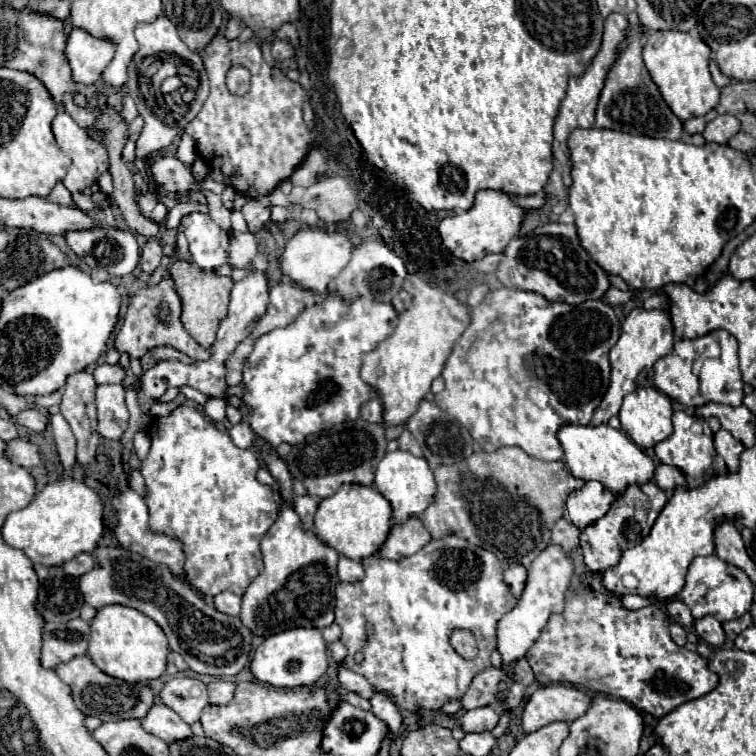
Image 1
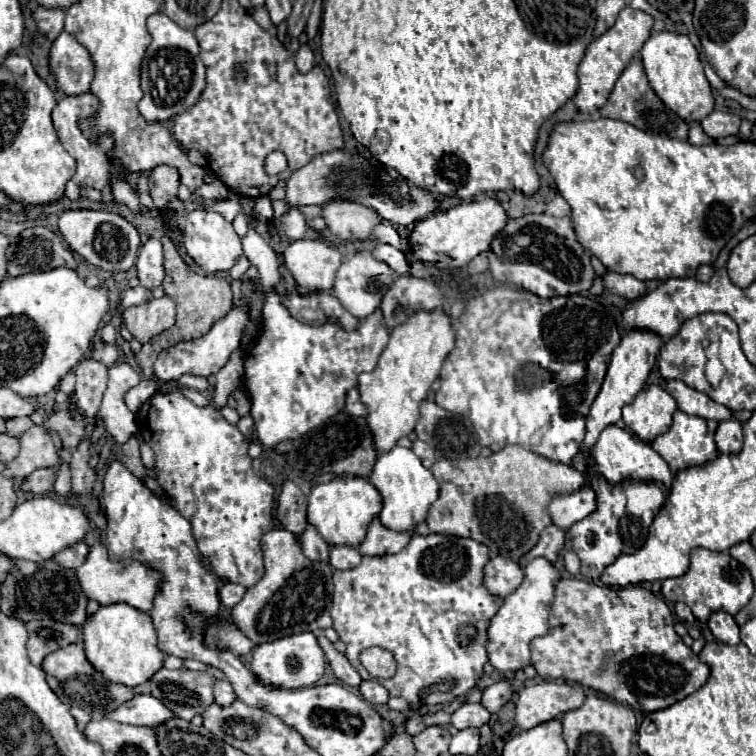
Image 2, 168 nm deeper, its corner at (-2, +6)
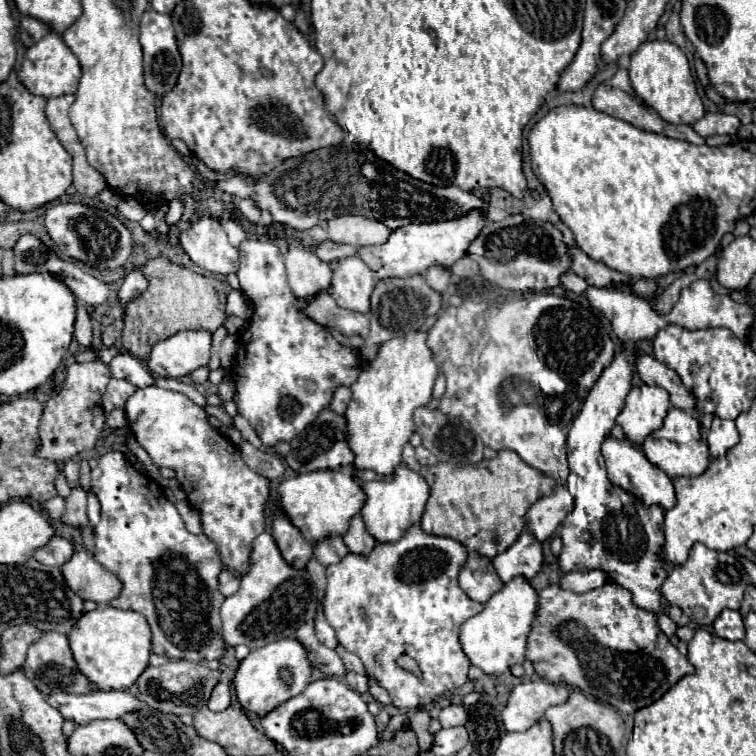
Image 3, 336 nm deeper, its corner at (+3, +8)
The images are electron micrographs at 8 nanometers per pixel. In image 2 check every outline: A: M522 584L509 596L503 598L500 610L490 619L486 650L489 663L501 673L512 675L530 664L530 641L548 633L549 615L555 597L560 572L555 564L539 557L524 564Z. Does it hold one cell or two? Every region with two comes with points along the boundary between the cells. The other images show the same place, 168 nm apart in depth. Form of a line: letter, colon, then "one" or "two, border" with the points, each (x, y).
A: one

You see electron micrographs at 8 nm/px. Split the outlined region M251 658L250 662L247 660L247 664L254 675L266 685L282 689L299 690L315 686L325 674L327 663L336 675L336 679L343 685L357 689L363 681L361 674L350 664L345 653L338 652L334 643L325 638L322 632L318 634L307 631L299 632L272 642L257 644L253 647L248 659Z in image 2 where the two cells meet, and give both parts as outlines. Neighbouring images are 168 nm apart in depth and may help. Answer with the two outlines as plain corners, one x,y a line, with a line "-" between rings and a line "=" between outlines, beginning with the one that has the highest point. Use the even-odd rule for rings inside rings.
299,632
272,642
257,644
247,660
247,664
266,685
277,686
287,690
299,690
316,685
326,671
327,658
320,646
317,634
=
318,632
317,639
322,650
324,650
327,663
336,675
336,679
341,681
343,685
349,686
352,689
357,689
363,679
359,671
350,664
345,653
338,652
334,643
330,642
328,638
325,638
322,632

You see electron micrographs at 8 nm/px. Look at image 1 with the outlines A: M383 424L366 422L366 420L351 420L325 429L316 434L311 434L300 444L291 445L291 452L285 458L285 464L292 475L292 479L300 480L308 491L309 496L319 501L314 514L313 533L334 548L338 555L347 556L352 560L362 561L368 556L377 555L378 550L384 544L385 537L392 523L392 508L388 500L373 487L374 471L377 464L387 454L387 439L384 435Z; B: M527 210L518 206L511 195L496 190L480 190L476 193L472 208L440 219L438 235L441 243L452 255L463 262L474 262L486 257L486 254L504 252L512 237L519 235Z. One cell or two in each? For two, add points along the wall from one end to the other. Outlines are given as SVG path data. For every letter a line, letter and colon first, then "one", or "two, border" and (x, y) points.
A: two, border (372, 486), (345, 482), (331, 495), (318, 500)
B: one

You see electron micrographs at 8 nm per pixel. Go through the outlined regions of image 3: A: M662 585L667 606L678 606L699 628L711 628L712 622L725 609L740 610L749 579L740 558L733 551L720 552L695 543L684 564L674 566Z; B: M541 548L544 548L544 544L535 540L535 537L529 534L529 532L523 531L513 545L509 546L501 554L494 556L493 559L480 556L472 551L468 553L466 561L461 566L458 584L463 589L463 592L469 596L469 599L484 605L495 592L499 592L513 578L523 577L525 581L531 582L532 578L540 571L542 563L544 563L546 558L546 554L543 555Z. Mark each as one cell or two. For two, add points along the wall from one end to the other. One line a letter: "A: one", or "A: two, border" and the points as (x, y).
A: one
B: two, border (491, 559), (494, 572), (503, 585)

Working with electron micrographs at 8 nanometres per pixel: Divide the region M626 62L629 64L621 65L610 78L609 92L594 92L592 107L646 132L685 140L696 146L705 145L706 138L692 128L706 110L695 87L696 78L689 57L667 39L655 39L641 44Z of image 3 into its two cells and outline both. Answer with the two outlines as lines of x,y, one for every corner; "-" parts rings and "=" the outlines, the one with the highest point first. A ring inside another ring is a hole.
667,39
646,41
630,57
626,66
631,87
640,100
653,108
669,124
692,126
706,114
702,99
697,93
696,78
691,60
674,43
=
621,65
619,70
614,76
612,76
611,86
609,86
609,92
594,92
592,99
592,107
599,112
609,114
613,118
619,118
624,122
629,122
632,126
641,128
646,132
653,132
655,134
662,134
663,136
668,136
668,138
676,138
676,140
685,140
690,144
696,144
696,146
702,146
706,144
706,138
699,136
692,126
686,124
669,124
660,118
659,114
649,108
642,100
638,98
631,87
631,81
629,79
629,73
627,66

